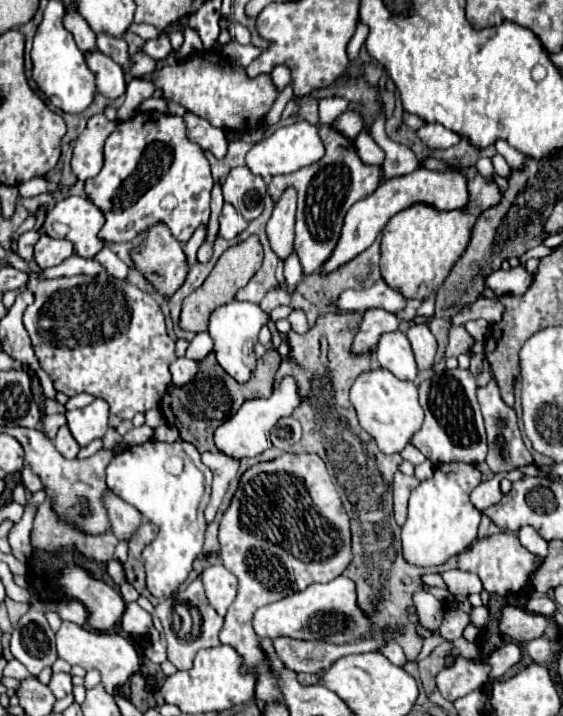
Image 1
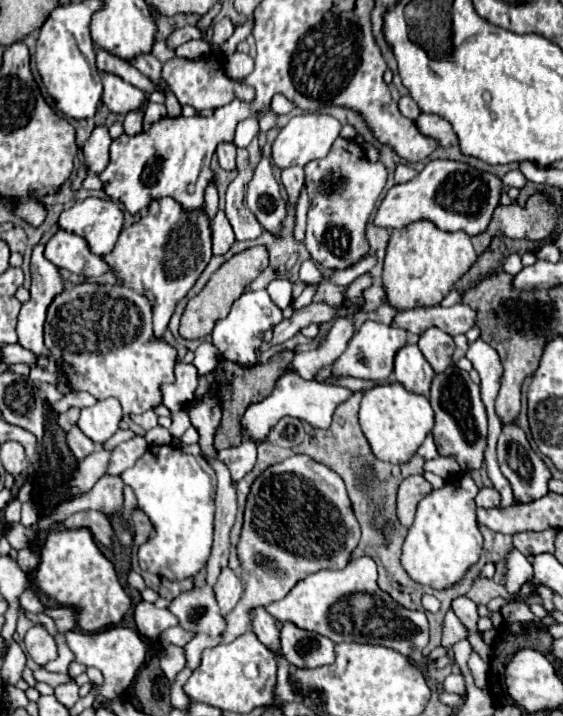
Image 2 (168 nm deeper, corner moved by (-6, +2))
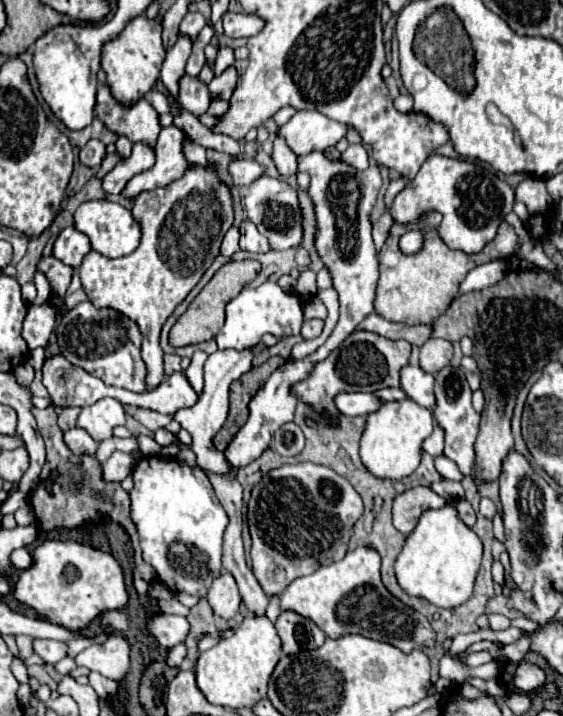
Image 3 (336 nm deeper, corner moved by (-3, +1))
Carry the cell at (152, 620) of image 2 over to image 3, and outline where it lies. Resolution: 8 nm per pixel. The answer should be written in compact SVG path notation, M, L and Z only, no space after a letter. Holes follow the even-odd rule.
M149 615L147 617L147 631L159 641L163 649L171 649L177 643L183 643L189 633L189 623L185 617L179 615Z

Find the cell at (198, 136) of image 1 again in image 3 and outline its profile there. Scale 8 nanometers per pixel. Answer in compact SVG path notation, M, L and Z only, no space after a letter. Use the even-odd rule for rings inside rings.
M235 159L229 163L227 171L233 177L235 185L247 187L263 173L263 167L255 159Z

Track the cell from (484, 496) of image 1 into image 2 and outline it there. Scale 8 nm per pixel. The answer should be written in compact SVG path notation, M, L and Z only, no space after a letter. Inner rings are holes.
M482 488L476 496L476 506L480 508L496 508L500 504L500 494L494 488Z

